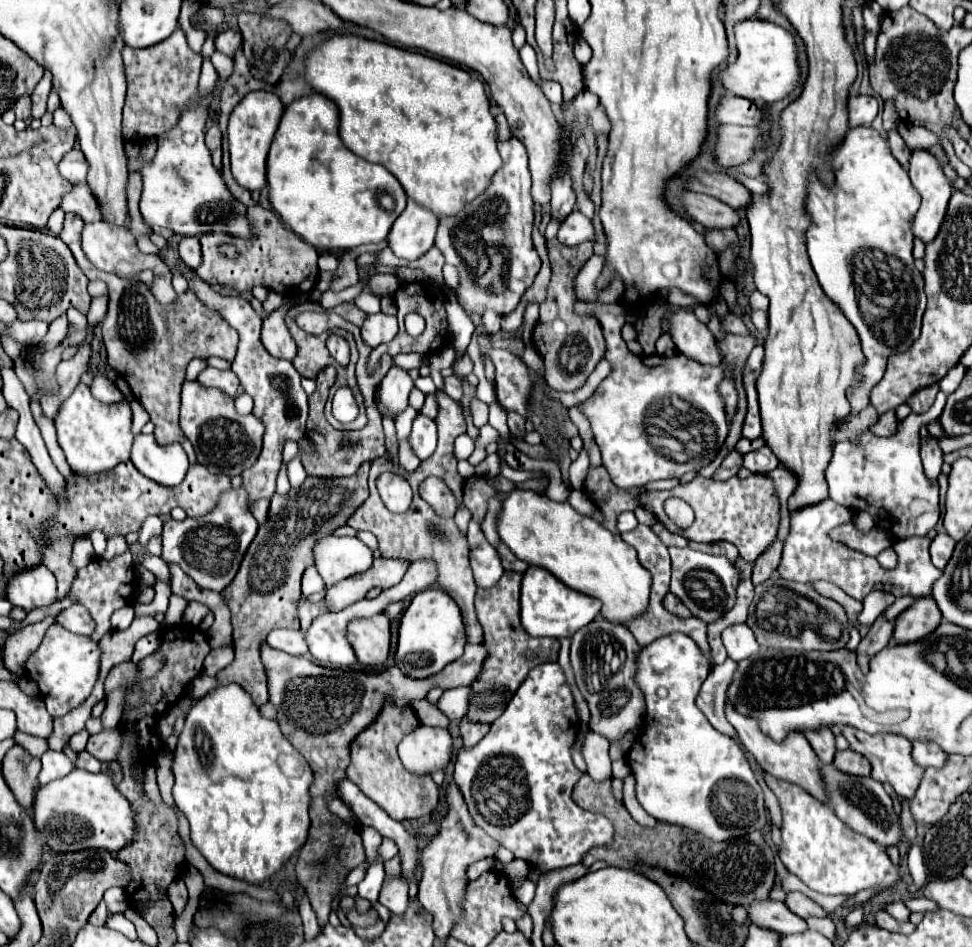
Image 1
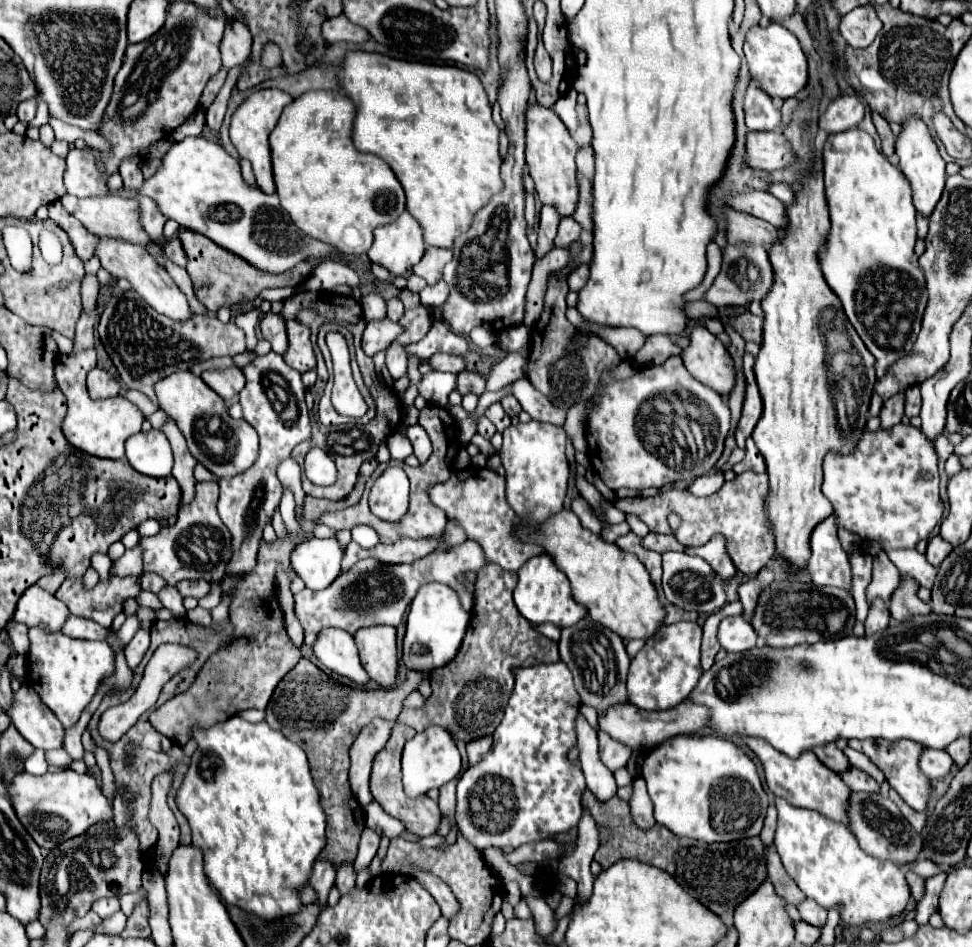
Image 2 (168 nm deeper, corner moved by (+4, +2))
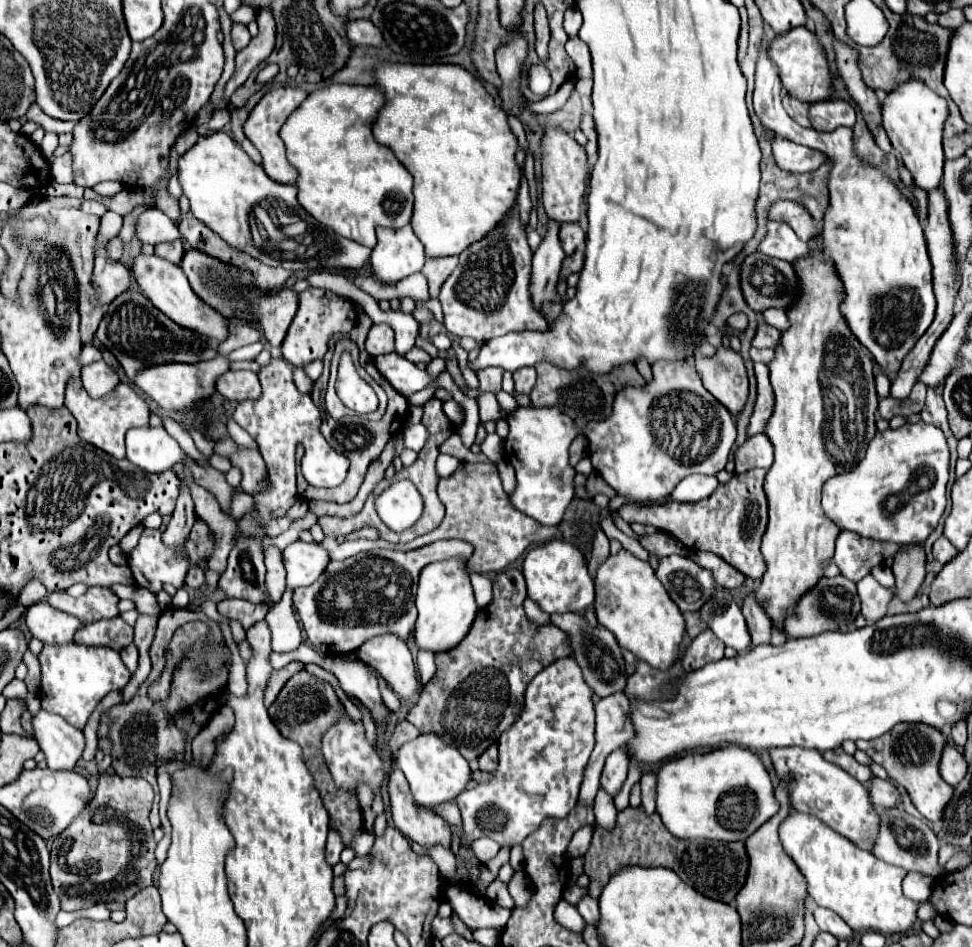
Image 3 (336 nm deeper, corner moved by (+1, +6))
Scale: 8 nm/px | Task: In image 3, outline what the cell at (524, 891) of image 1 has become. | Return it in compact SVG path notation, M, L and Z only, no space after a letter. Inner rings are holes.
M459 885L449 887L447 901L469 929L503 929L511 913L499 905L493 907L485 897L475 897L467 887L461 891Z

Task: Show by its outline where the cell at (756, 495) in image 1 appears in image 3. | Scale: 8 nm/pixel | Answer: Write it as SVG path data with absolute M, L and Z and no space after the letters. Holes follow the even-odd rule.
M751 469L741 475L735 473L729 483L719 485L715 493L695 503L625 503L619 509L619 515L627 523L643 523L667 531L677 537L687 549L715 553L737 571L741 571L745 577L761 579L765 573L765 561L759 553L759 547L769 521L767 497L763 491L765 473L765 469Z

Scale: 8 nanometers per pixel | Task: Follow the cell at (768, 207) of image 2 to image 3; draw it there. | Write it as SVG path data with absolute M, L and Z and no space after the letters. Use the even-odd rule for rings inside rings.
M779 201L771 207L769 211L769 219L773 221L781 221L781 223L787 223L801 241L813 241L819 231L815 227L815 221L813 217L809 215L809 211L799 205L799 203L793 203L793 201Z

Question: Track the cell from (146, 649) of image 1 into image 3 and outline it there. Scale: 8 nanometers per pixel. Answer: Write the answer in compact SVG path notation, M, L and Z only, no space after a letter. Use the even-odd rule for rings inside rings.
M129 645L121 651L121 659L125 663L125 667L133 673L137 669L137 659L139 659L139 653L137 653L137 647L135 645Z

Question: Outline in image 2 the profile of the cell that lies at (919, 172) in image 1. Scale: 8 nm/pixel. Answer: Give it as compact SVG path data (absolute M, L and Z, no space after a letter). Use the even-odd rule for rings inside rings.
M908 119L904 125L904 131L896 139L896 155L900 157L900 169L906 175L906 179L912 185L914 191L914 207L922 217L930 217L934 211L934 205L940 201L944 181L946 181L946 163L938 153L938 147L934 139L928 133L928 127L920 119Z

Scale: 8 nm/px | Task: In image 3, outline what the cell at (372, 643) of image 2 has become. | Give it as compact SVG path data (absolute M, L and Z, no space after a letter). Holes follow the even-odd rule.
M375 637L357 649L357 657L375 667L401 699L411 699L415 695L419 687L415 663L411 651L399 637Z

